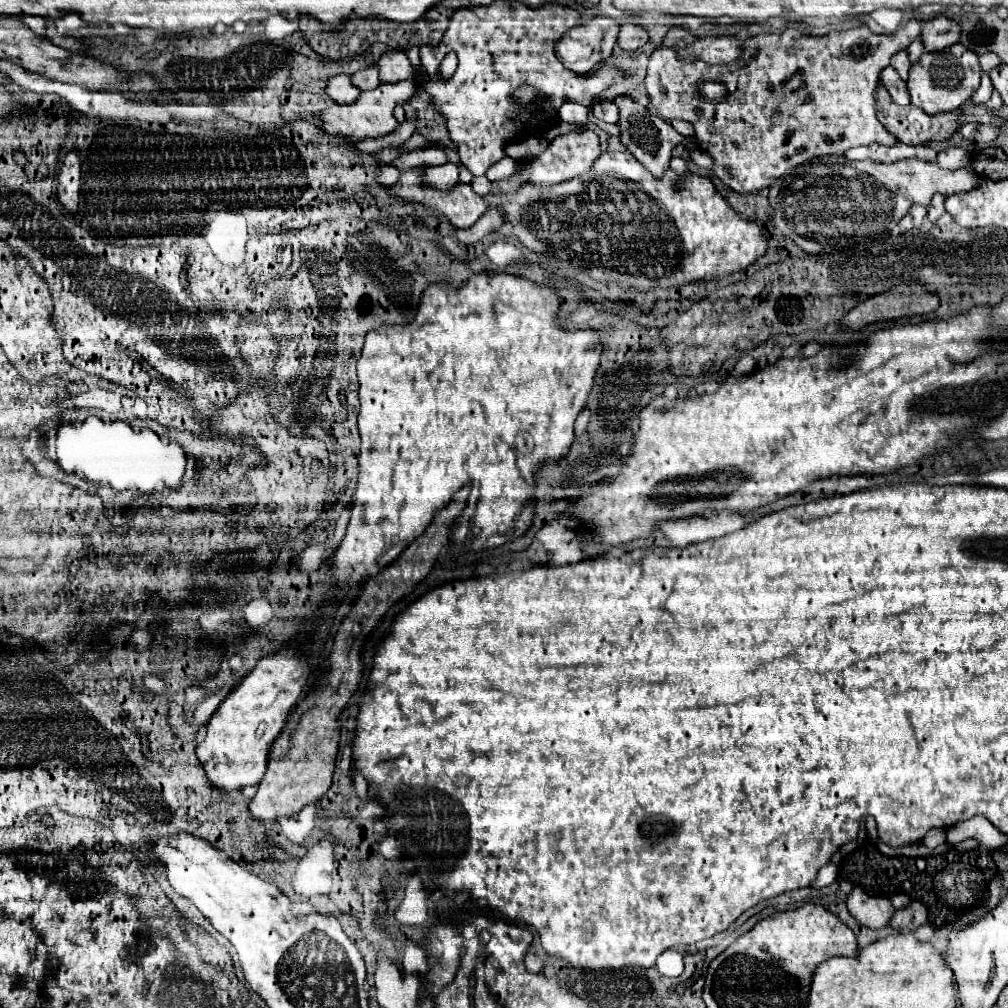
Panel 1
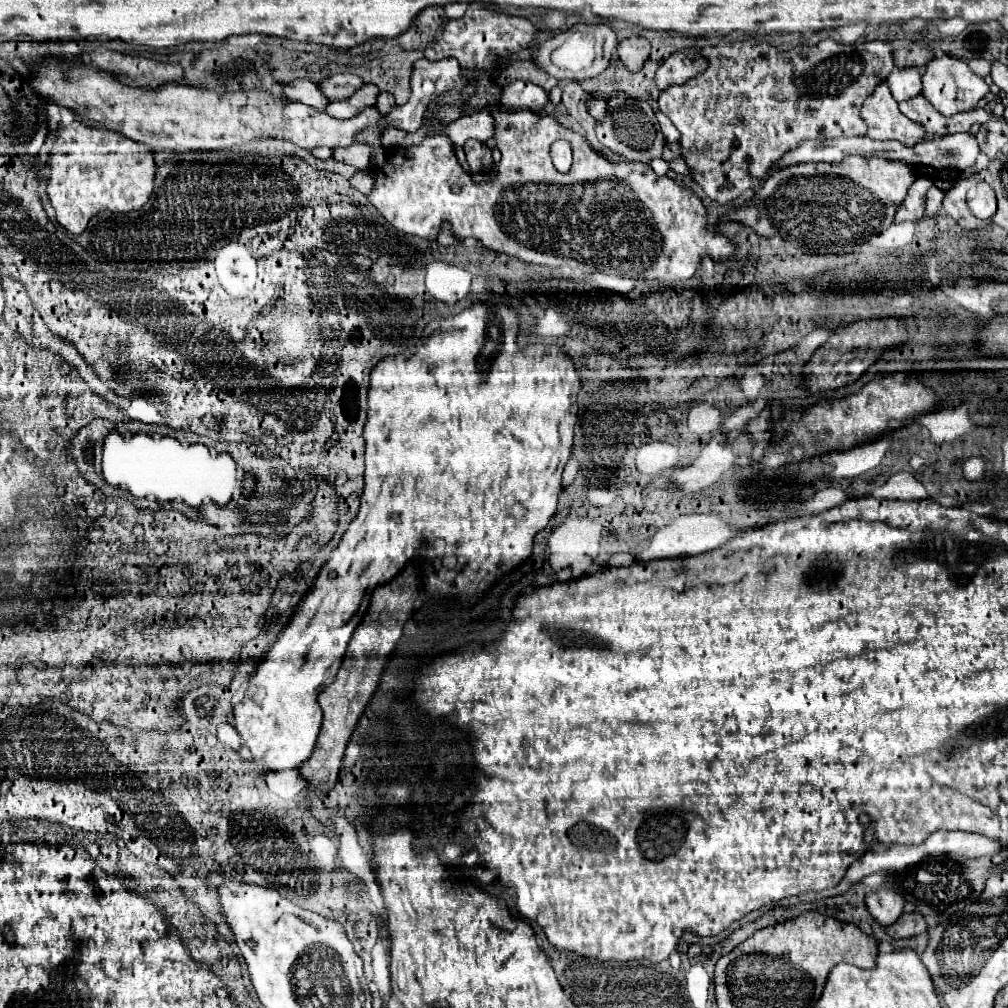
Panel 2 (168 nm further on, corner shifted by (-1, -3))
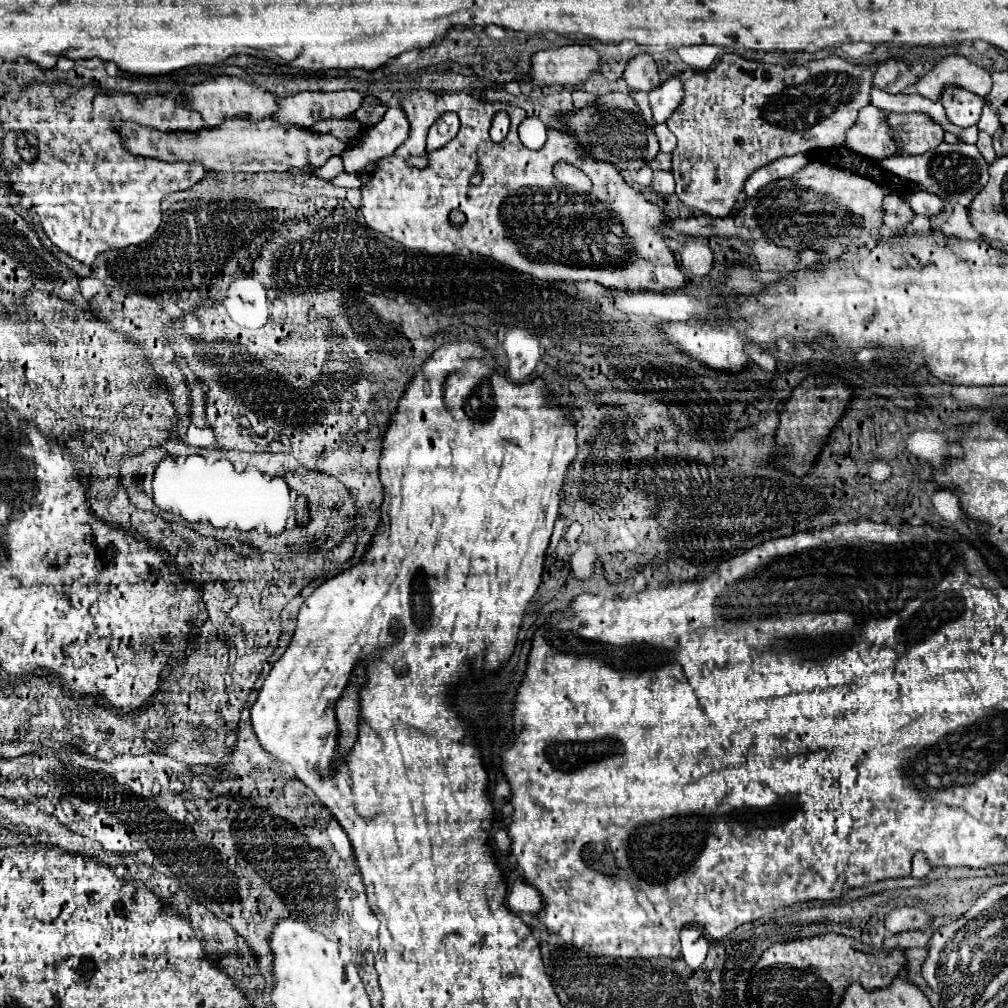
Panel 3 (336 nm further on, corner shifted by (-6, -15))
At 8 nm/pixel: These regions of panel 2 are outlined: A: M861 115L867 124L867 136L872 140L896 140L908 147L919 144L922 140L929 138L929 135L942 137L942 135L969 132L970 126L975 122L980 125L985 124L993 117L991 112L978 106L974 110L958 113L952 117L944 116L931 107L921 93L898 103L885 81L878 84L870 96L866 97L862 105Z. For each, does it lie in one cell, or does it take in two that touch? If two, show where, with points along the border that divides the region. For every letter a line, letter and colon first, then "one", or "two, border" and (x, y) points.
A: two, border (899, 103), (898, 108), (908, 117), (917, 121), (929, 134)

